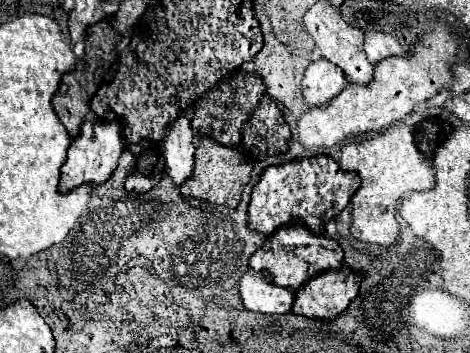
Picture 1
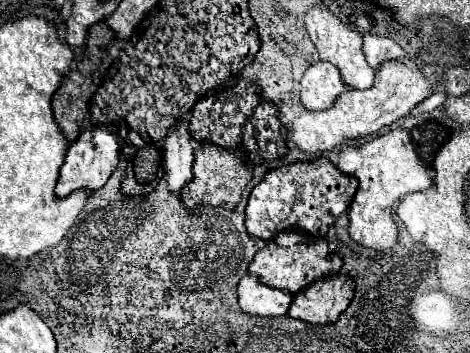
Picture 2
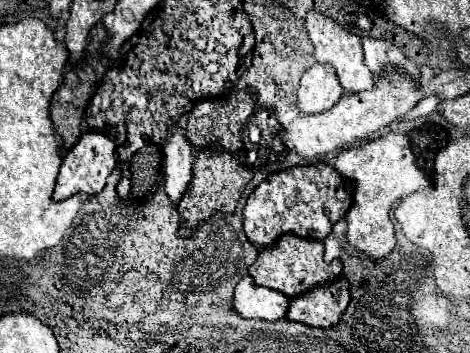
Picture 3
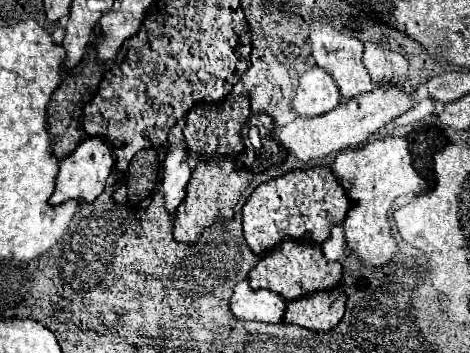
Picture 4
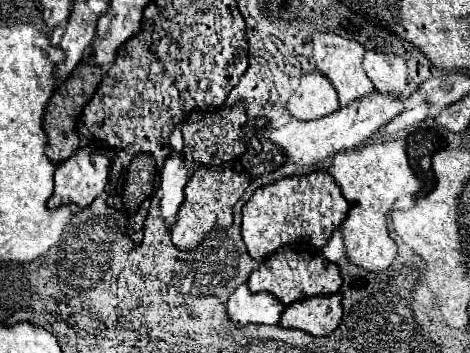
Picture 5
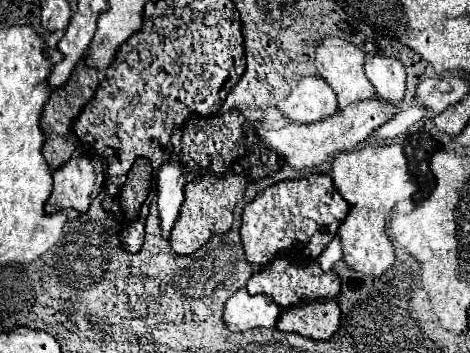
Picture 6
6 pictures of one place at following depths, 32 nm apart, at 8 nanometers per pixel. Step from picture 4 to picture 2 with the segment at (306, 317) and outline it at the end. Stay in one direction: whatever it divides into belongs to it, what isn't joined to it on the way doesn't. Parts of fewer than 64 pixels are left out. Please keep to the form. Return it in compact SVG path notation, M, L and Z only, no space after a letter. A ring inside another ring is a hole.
M346 272L328 276L320 282L310 284L304 292L298 292L290 304L288 316L298 320L324 326L340 318L354 296L354 282Z

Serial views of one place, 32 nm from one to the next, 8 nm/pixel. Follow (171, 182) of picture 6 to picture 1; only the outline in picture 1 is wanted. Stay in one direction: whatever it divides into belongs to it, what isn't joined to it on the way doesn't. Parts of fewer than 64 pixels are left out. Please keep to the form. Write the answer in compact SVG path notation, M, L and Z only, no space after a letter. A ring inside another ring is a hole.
M180 114L180 118L170 128L170 134L164 138L164 166L174 186L182 186L192 176L196 150L194 138L196 136L192 132L190 118L186 114Z

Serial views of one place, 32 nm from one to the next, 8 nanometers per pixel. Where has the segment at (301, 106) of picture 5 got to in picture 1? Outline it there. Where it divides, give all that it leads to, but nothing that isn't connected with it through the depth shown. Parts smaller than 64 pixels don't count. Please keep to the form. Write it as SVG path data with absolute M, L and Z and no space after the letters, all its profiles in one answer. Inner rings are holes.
M324 58L312 60L302 78L304 102L310 108L328 106L330 100L346 88L346 84L348 82L344 78L344 72L336 64L328 62Z

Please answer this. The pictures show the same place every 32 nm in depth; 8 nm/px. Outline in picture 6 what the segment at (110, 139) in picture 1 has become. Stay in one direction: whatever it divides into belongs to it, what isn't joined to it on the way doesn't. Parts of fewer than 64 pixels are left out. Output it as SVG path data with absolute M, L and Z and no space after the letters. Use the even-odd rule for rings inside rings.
M80 156L68 160L54 172L54 188L46 202L44 212L54 214L60 210L74 210L84 214L90 200L104 188L104 160L94 156Z

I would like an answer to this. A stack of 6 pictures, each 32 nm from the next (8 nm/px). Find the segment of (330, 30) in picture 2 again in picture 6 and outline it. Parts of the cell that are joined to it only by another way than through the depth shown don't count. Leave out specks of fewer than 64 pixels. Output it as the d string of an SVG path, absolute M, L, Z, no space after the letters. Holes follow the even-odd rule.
M340 38L320 40L320 44L316 46L316 68L318 68L318 76L326 80L326 84L336 92L338 110L344 110L348 104L358 100L376 98L376 90L372 88L372 84L364 74L364 52L354 44L348 44Z

